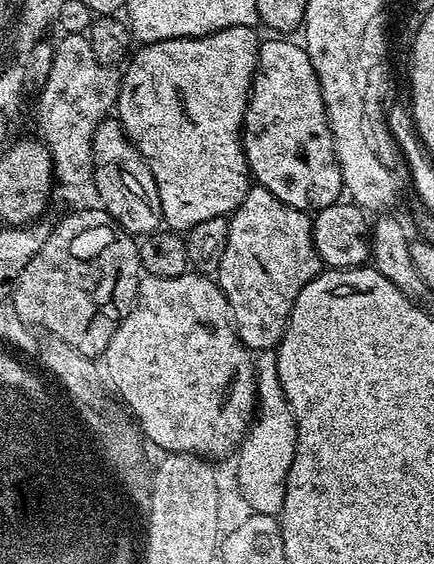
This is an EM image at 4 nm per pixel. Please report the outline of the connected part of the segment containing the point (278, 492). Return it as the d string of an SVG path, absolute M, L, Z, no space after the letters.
M261 350L254 359L257 409L247 437L239 444L233 469L239 482L238 497L247 501L246 509L278 516L283 512L285 484L297 448L297 424L289 400L281 388L275 355L275 350Z

